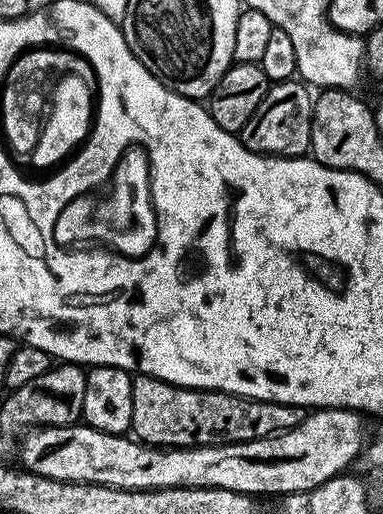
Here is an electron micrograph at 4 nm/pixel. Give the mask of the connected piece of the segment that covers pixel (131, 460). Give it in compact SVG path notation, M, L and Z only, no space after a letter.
M325 407L305 414L302 422L289 431L281 431L278 435L271 435L265 439L246 441L245 443L224 443L220 447L149 447L147 443L139 442L135 438L129 437L127 434L111 435L110 433L102 433L98 429L94 429L87 425L73 425L70 427L37 427L29 430L27 434L19 440L18 448L20 447L20 459L24 462L21 463L23 470L31 471L33 475L41 475L47 479L56 479L59 483L97 483L98 485L106 485L107 487L130 489L131 491L160 491L163 487L217 487L218 489L236 491L240 495L250 495L253 497L261 497L260 495L276 495L275 497L283 497L286 495L293 495L295 491L309 491L318 485L322 485L326 481L330 481L336 475L345 474L345 472L351 468L348 466L350 466L356 458L358 460L361 458L362 452L366 446L366 434L364 435L363 421L365 422L361 412L347 411L345 407Z

